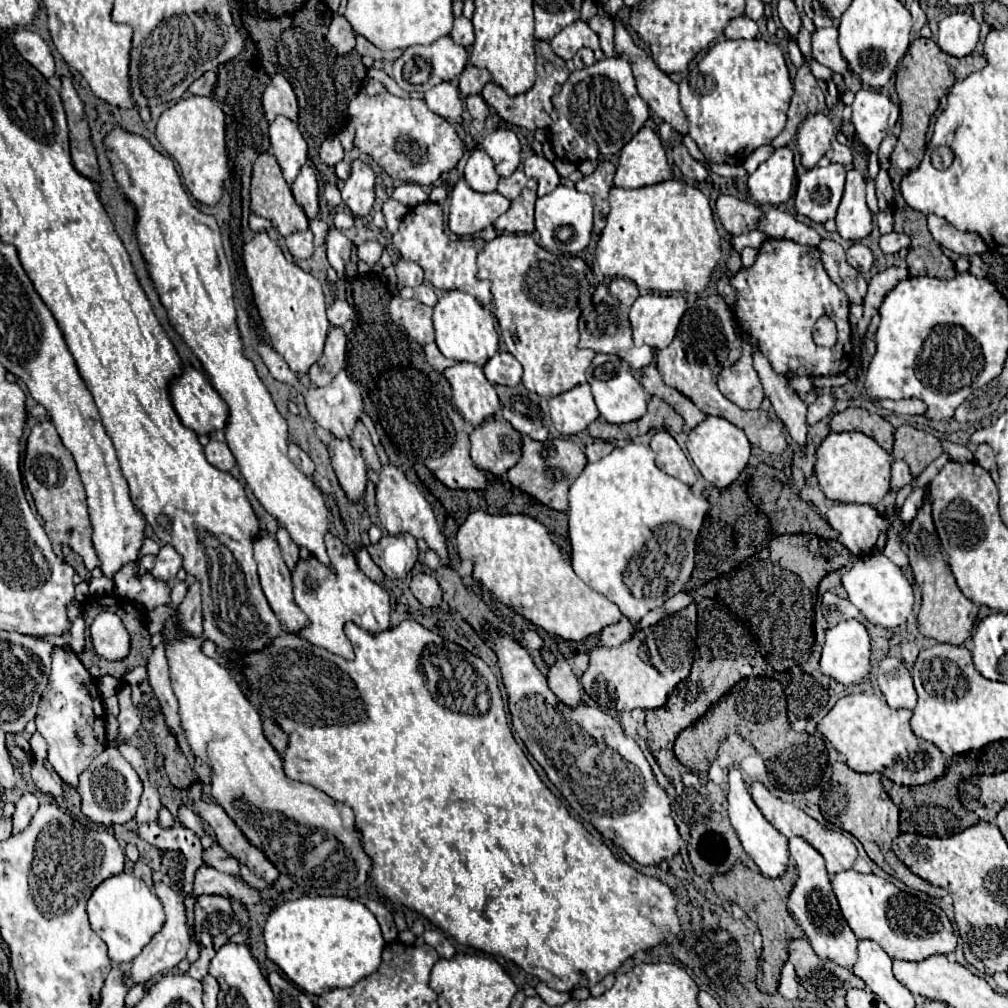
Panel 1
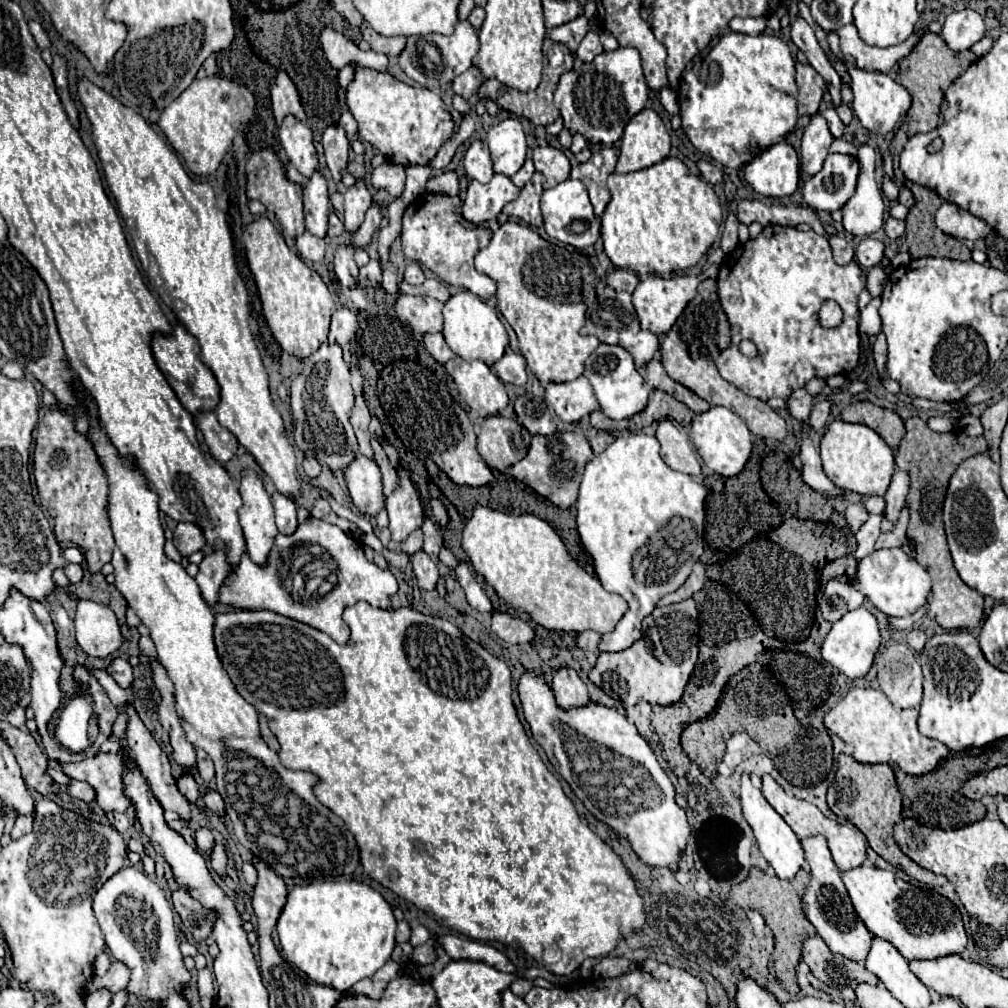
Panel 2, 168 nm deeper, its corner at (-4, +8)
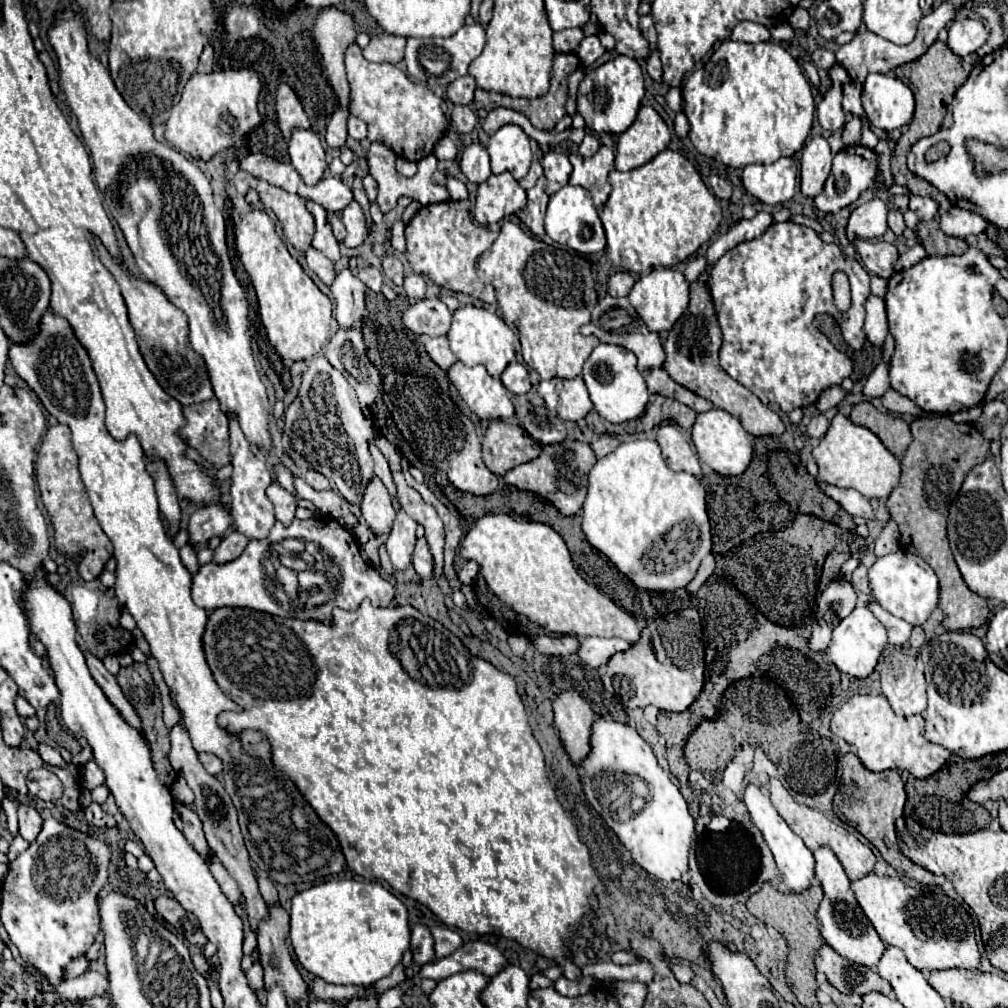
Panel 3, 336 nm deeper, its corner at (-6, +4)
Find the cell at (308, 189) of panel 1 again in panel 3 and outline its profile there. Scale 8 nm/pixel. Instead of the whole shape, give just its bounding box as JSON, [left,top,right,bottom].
[306,201,340,261]

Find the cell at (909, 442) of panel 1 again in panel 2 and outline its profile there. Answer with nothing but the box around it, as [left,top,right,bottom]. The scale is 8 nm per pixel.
[896,417,988,629]

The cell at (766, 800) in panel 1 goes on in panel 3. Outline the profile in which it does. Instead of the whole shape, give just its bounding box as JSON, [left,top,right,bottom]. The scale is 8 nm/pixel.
[770,779,876,881]

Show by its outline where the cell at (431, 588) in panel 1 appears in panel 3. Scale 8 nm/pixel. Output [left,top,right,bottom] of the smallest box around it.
[412,537,434,579]

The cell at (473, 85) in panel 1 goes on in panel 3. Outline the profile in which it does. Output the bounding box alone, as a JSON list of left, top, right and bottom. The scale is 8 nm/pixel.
[446,75,476,105]

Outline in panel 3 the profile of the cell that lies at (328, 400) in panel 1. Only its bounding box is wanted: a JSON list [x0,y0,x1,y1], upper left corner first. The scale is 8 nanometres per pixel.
[370,445,400,509]

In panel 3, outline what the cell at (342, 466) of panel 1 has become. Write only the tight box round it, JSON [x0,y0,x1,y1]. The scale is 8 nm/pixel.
[360,477,396,535]

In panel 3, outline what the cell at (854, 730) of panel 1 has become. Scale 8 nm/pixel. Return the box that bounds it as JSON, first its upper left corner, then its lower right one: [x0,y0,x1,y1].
[830,695,950,777]

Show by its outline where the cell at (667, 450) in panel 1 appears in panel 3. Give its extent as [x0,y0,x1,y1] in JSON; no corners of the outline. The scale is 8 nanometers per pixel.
[658,425,700,475]

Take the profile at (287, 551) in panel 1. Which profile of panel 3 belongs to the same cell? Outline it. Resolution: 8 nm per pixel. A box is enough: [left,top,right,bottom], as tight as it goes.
[266,483,298,525]

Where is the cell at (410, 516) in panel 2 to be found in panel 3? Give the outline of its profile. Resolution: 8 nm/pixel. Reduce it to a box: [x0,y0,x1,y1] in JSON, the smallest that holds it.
[386,509,416,571]

